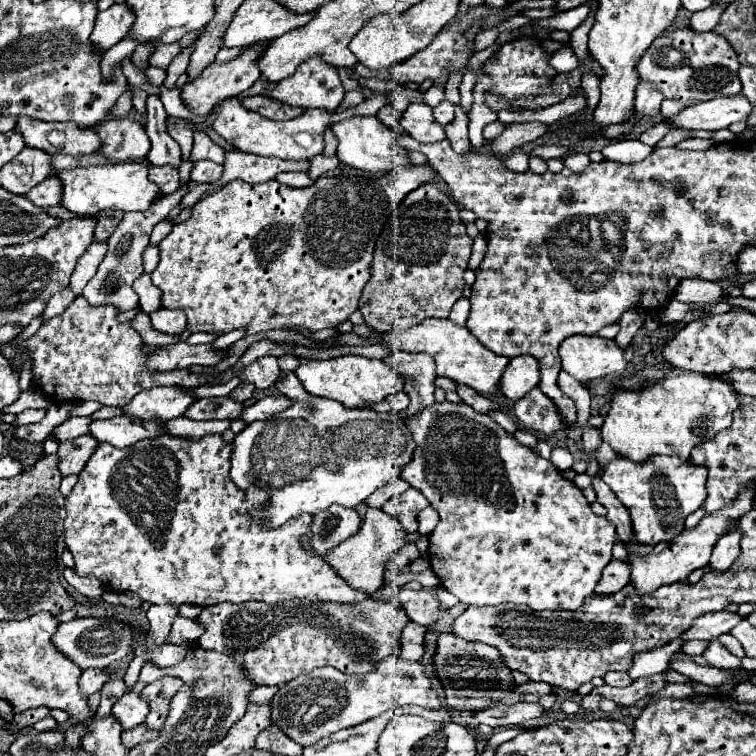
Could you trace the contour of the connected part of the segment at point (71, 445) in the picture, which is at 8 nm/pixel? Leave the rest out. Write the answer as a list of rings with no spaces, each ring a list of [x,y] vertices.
[[[82,435],[72,441],[64,441],[58,449],[62,475],[78,475],[96,451],[96,445],[98,441],[92,435]]]

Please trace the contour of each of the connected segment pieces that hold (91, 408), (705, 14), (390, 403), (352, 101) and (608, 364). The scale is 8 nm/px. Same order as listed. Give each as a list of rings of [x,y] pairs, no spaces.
[[[84,401],[78,403],[71,411],[72,416],[90,416],[100,409],[102,405],[97,401]]]
[[[712,5],[712,7],[708,7],[708,9],[700,11],[700,13],[694,13],[692,19],[690,19],[690,29],[692,31],[700,31],[700,33],[712,31],[716,27],[722,11],[724,9],[720,5]]]
[[[400,391],[400,393],[394,393],[392,397],[386,397],[384,401],[380,401],[380,403],[376,403],[376,405],[372,405],[376,411],[404,411],[406,407],[408,407],[408,395],[404,393],[404,391]]]
[[[358,91],[346,92],[342,101],[342,109],[353,108],[364,101],[364,96]]]
[[[572,335],[560,345],[562,369],[580,383],[606,375],[622,375],[626,371],[624,351],[612,339],[598,335]]]

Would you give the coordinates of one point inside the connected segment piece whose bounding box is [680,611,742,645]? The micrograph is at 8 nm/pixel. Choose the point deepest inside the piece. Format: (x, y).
(709, 626)

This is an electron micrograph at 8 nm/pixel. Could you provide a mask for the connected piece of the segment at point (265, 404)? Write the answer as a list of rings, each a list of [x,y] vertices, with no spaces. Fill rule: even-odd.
[[[278,395],[278,397],[264,397],[260,401],[256,401],[252,407],[246,407],[242,411],[242,421],[246,423],[252,423],[256,419],[270,419],[276,411],[284,411],[288,409],[288,405],[292,405],[292,399],[284,397],[284,395]]]

